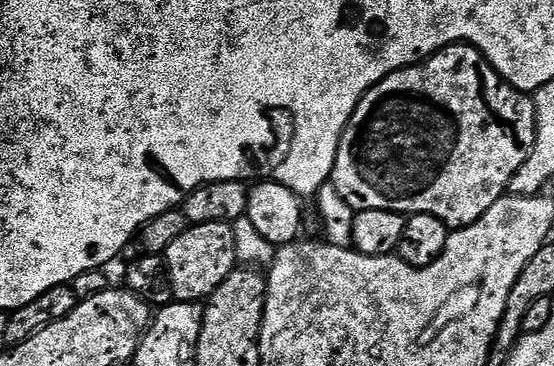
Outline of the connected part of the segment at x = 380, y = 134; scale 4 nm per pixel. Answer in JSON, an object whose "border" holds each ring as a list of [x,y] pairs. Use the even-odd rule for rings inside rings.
{"border":[[[463,42],[447,44],[439,52],[429,56],[426,60],[421,60],[418,64],[412,65],[411,68],[400,68],[396,72],[391,72],[385,80],[378,82],[360,99],[340,139],[330,183],[336,189],[336,193],[356,212],[362,210],[394,210],[405,214],[430,214],[441,220],[443,224],[448,225],[449,229],[465,228],[474,222],[478,222],[478,218],[482,218],[482,214],[486,214],[486,210],[490,210],[490,206],[494,206],[494,202],[498,202],[501,196],[509,191],[514,174],[518,174],[522,162],[526,162],[526,158],[530,158],[535,141],[535,99],[529,93],[519,92],[514,86],[507,84],[492,69],[487,58],[472,44]]]}

